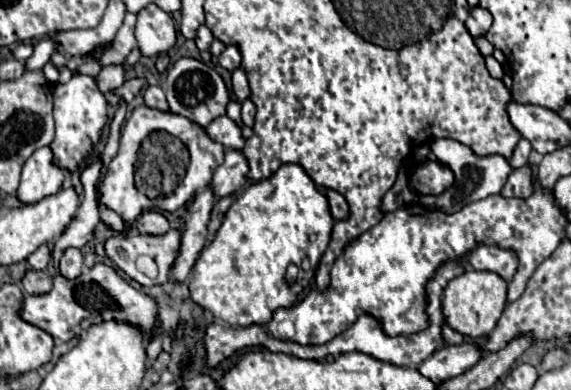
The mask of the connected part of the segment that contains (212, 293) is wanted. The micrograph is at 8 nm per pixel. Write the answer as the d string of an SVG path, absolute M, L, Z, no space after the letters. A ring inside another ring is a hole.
M282 165L272 177L250 185L226 211L214 239L206 243L194 263L190 279L192 301L232 327L248 327L252 323L266 325L274 309L292 307L310 293L314 271L330 243L332 225L334 217L330 215L328 199L316 189L308 173L304 173L300 165ZM304 255L310 257L310 271L300 267Z

